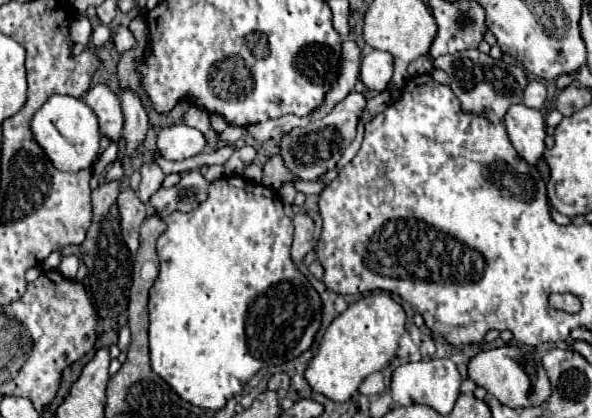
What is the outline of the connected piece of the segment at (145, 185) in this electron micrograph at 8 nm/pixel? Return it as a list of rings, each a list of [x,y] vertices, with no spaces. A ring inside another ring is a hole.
[[[143,163],[141,167],[141,185],[139,185],[139,199],[143,203],[147,203],[147,199],[160,189],[165,175],[161,173],[161,169],[155,165],[155,163]]]

